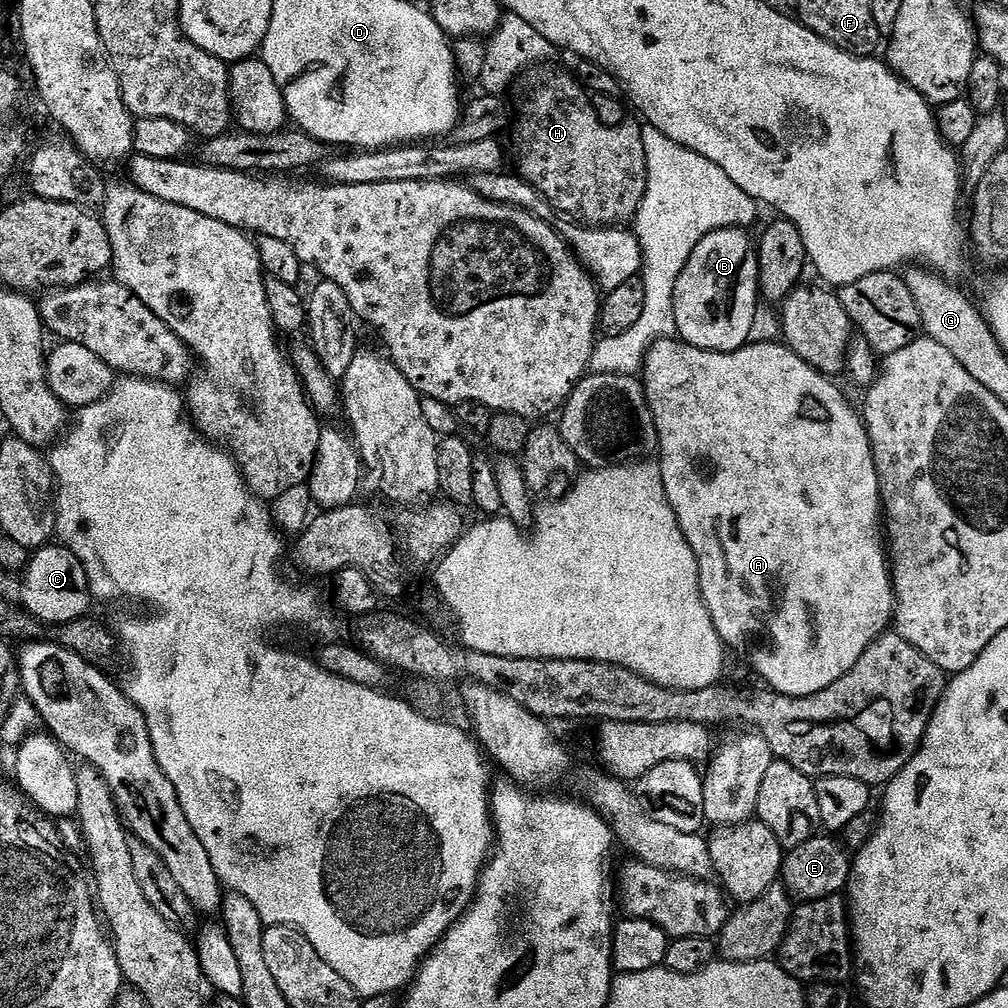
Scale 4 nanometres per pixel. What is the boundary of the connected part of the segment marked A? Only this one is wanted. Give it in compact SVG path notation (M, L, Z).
M679 338L658 340L648 349L644 359L642 383L660 435L658 463L664 489L682 534L696 555L700 567L700 589L720 639L729 649L748 648L753 644L752 664L773 692L782 696L809 696L826 690L826 686L845 676L858 658L862 658L864 651L884 635L893 623L896 611L890 560L882 535L880 479L861 413L848 405L835 379L802 362L802 358L798 358L798 354L783 342L749 342L736 352L708 352Z

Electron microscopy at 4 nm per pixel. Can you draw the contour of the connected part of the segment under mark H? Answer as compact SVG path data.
M555 63L538 64L535 67L530 67L521 72L515 78L514 92L516 90L516 104L514 102L514 131L516 130L516 148L520 151L520 157L517 158L516 164L518 175L530 186L534 186L540 191L540 195L552 204L552 207L557 213L565 212L568 216L573 216L581 225L589 228L615 228L617 226L628 226L635 221L639 214L639 208L643 206L643 198L647 192L647 160L646 150L643 148L643 134L641 125L626 122L617 128L610 126L602 126L602 122L598 118L598 114L592 105L592 96L575 75L570 71L567 72L564 68L558 68Z

